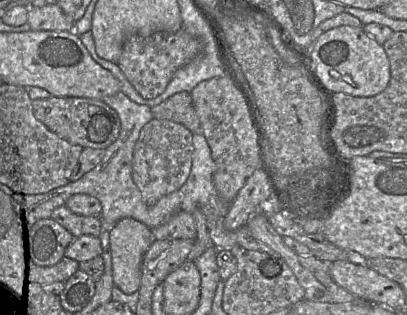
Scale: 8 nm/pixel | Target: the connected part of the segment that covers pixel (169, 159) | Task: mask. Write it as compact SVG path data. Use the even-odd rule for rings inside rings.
M153 118L143 125L135 144L131 169L132 180L147 205L154 205L160 198L184 185L192 166L192 138L190 130L170 120Z

